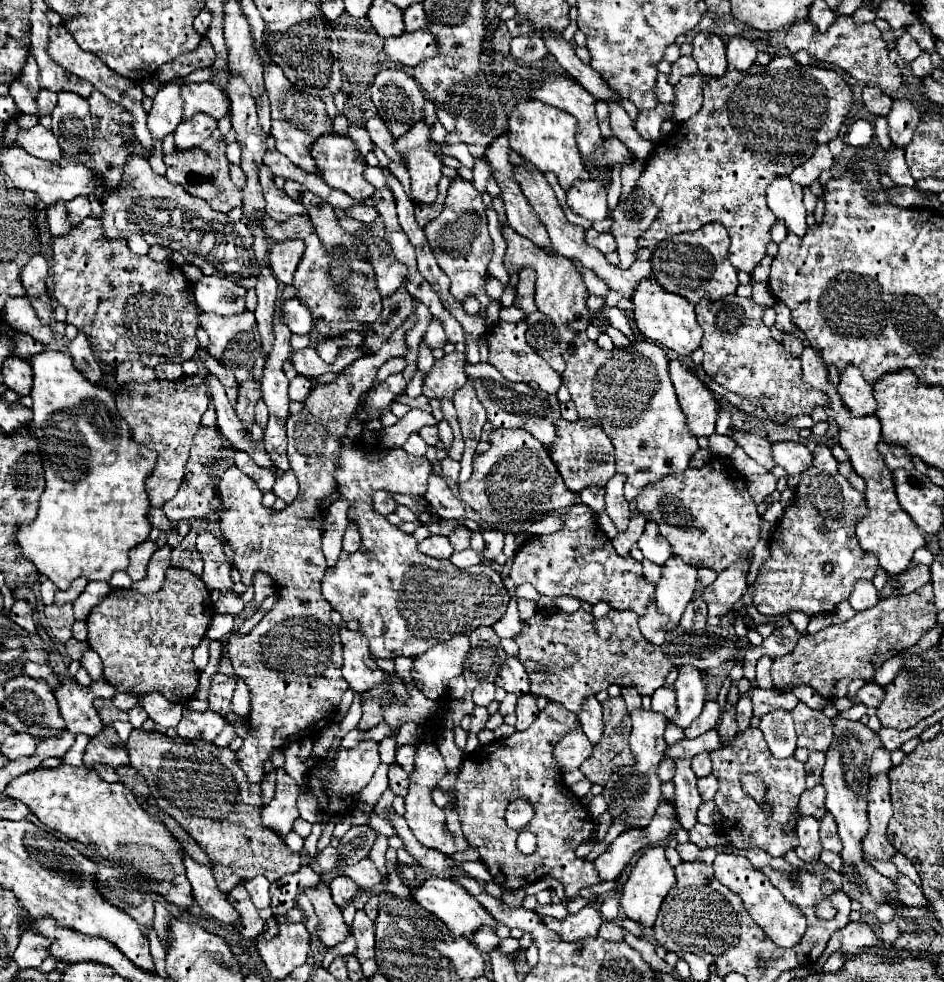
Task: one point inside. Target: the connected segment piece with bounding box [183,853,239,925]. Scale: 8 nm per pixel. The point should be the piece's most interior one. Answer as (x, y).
(207, 896)

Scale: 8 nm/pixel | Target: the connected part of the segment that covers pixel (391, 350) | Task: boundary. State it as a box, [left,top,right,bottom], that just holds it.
[209,309,417,783]

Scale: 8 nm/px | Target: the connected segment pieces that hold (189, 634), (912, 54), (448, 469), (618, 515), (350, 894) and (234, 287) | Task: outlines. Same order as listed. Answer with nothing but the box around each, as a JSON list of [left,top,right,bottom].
[[87,569,215,701],[895,33,921,63],[441,456,461,481],[605,473,631,531],[329,875,359,909],[195,277,245,317]]

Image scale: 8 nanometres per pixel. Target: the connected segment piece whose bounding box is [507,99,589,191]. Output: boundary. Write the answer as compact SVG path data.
M529 99L529 101L519 101L511 115L509 115L509 143L515 153L519 153L523 159L531 161L541 173L555 173L559 179L559 185L569 191L575 179L589 179L587 169L583 167L577 141L575 141L575 131L577 131L577 119L573 115L563 113L561 109L555 109L551 105L545 105L541 101Z

